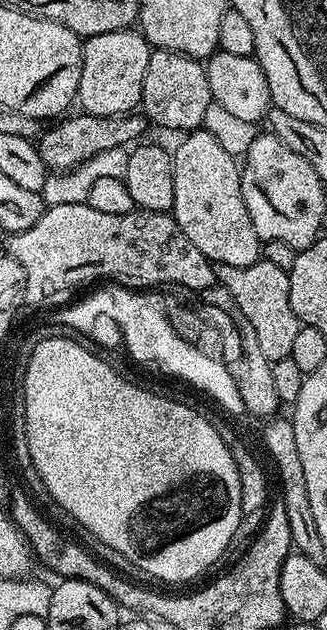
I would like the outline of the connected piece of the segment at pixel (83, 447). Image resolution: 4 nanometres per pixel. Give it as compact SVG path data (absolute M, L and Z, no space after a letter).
M51 339L40 341L29 356L24 378L25 401L25 440L31 449L33 467L39 473L43 485L51 493L83 529L87 529L99 541L111 545L111 549L119 549L127 561L135 561L139 569L151 573L157 579L162 579L166 585L173 583L189 583L197 579L208 567L216 565L220 559L226 558L228 543L235 536L236 529L242 518L241 502L239 501L239 469L233 460L230 444L225 444L225 439L200 415L190 404L181 404L165 397L157 397L149 393L139 384L132 384L124 380L111 367L110 364L100 360L94 353L83 349L75 341Z

